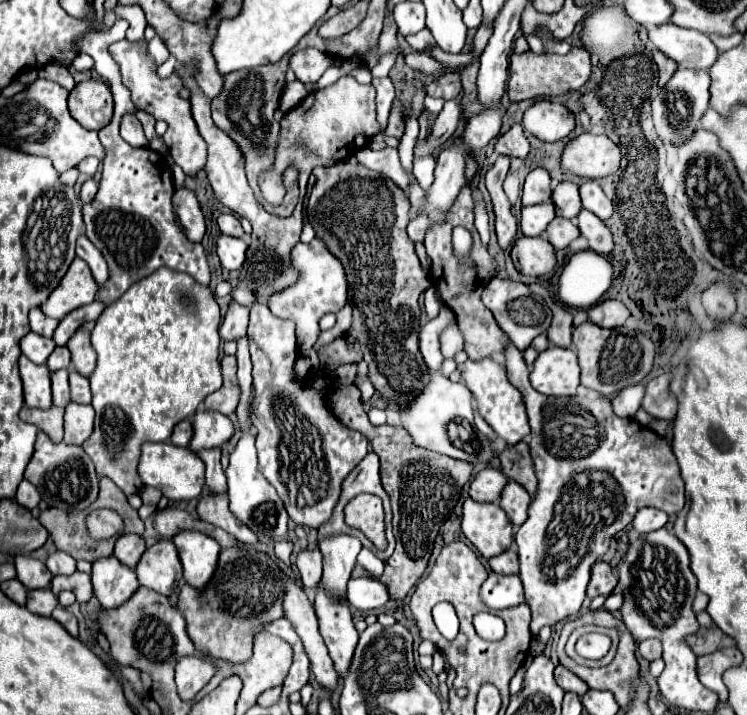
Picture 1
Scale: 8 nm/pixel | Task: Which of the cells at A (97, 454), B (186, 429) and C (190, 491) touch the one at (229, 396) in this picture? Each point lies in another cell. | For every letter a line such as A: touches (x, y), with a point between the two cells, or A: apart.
A: touches (221, 379)
B: apart
C: apart

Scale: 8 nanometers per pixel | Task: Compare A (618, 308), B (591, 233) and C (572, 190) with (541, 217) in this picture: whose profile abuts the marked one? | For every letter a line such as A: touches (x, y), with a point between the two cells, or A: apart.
A: apart
B: apart
C: touches (554, 207)

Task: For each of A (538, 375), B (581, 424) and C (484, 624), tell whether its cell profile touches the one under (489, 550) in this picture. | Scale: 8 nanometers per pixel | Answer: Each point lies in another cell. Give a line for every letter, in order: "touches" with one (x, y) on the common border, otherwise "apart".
A: apart
B: touches (513, 538)
C: apart

